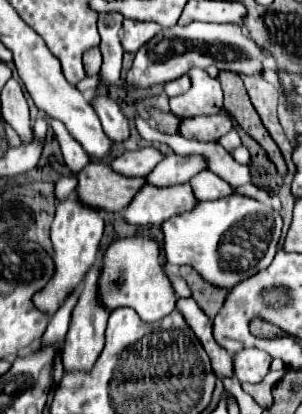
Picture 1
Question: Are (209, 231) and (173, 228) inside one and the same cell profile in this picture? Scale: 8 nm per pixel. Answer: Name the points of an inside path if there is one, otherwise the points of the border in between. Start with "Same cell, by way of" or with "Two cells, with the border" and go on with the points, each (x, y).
Same cell, by way of (172, 232)

